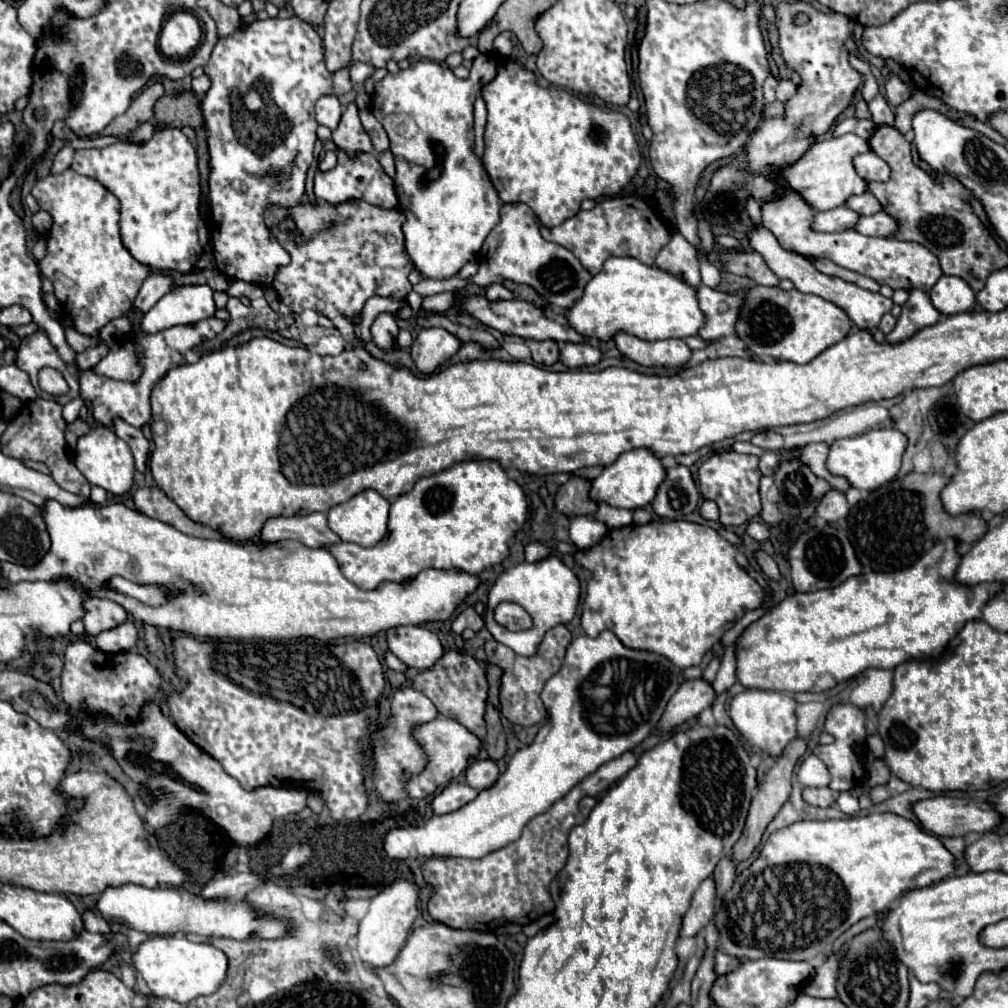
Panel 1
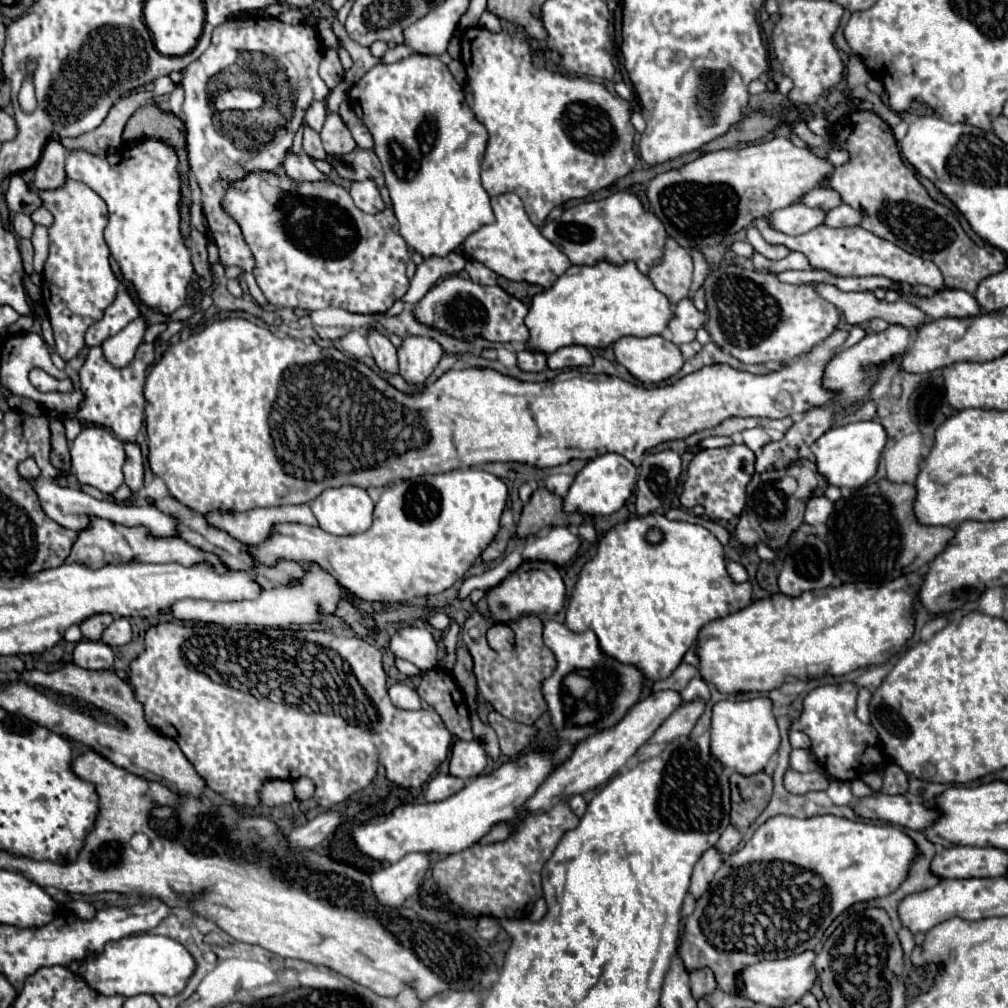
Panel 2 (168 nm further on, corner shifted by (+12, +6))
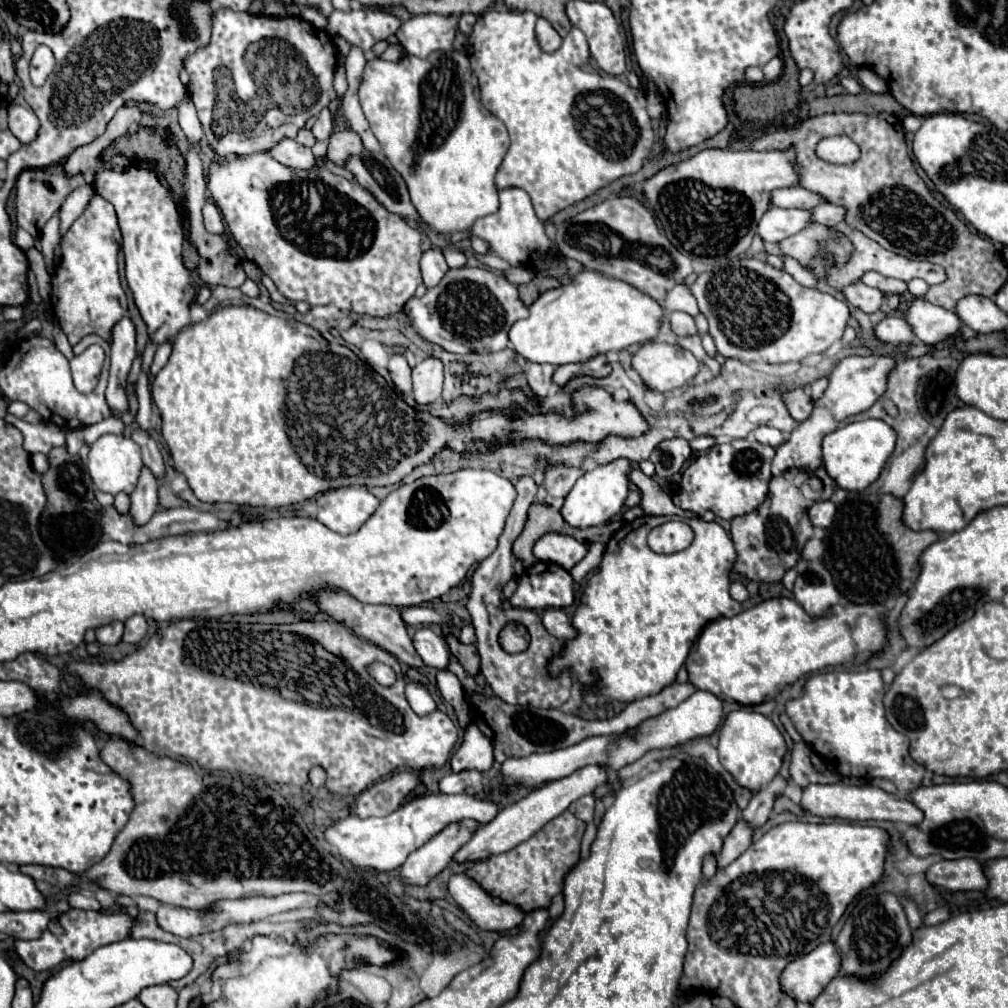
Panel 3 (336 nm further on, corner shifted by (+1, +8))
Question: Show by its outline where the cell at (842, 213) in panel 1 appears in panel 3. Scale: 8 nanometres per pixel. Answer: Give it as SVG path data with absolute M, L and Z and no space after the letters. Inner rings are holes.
M772 207L764 213L758 223L758 235L764 241L780 243L782 239L800 233L812 223L812 213L808 209L782 209Z

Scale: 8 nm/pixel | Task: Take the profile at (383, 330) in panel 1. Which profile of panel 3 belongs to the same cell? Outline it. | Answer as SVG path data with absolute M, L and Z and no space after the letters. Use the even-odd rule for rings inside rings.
M394 353L394 355L390 357L388 371L390 371L390 377L392 377L394 385L396 385L400 391L404 391L404 393L412 391L412 369L410 365L408 365L408 361L404 359L404 355Z

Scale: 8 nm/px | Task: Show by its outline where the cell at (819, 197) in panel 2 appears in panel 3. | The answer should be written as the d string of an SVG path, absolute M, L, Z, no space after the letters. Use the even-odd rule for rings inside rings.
M788 187L772 193L772 203L776 207L800 207L800 209L814 209L824 203L824 197L812 193L804 187Z

